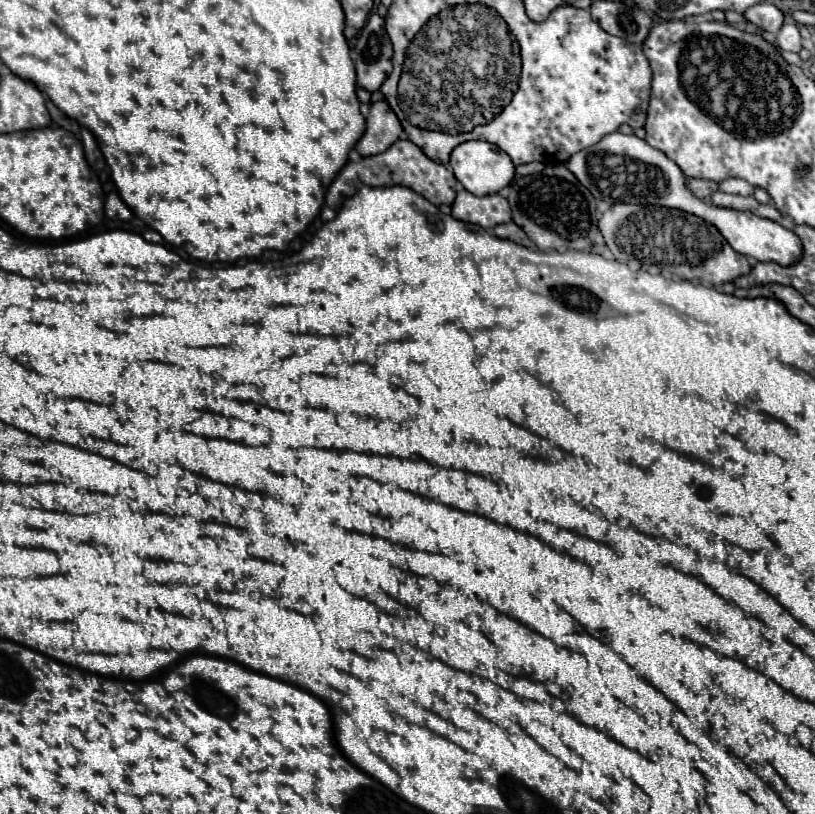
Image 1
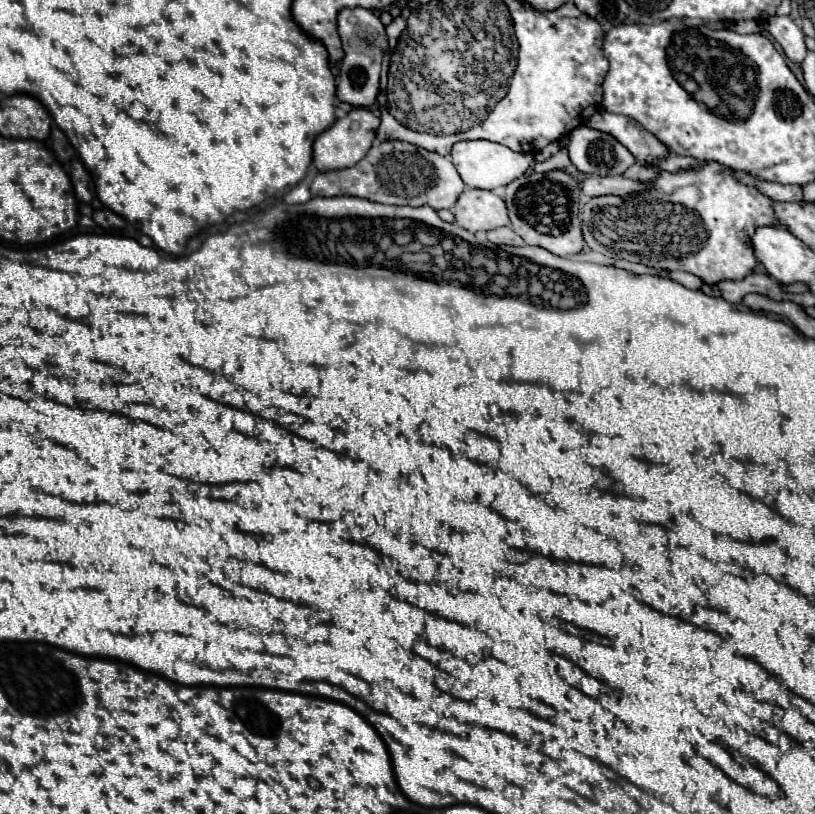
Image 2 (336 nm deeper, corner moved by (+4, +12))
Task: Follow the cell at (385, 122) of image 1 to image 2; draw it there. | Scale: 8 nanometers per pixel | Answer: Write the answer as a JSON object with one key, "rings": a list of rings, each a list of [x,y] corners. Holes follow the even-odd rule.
{"rings":[[[352,108],[346,116],[338,118],[334,126],[324,130],[316,140],[314,140],[314,164],[318,170],[338,170],[344,166],[354,166],[364,158],[364,154],[370,150],[376,130],[380,126],[380,118],[374,116],[366,108]]]}

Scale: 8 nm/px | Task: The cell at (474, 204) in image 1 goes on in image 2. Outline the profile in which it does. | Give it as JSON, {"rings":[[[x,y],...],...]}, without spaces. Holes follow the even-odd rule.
{"rings":[[[466,188],[452,212],[456,216],[456,222],[468,232],[494,230],[510,224],[504,200],[490,190]]]}

